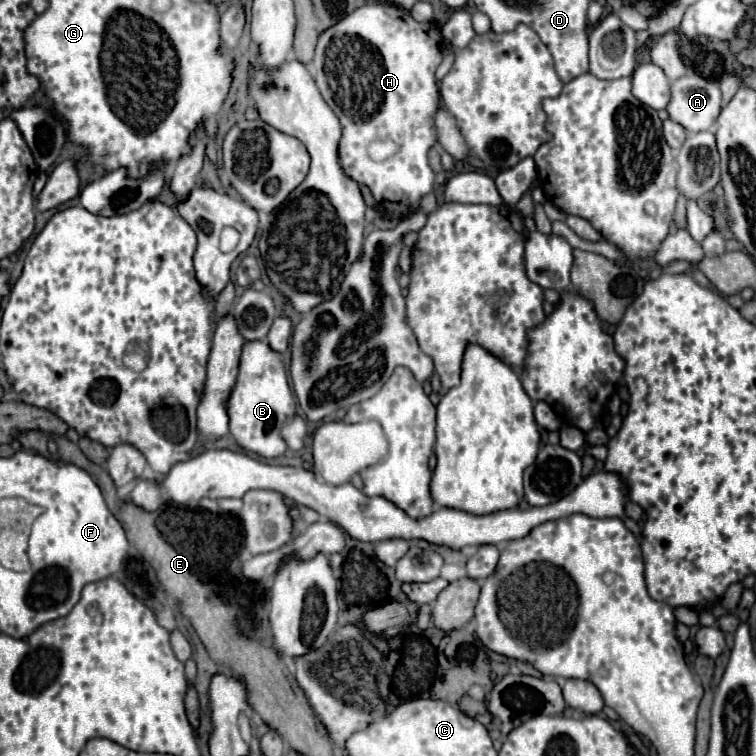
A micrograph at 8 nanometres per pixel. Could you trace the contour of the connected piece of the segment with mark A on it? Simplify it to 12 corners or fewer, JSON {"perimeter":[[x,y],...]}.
{"perimeter":[[688,75],[672,85],[670,119],[690,133],[714,129],[716,83]]}

